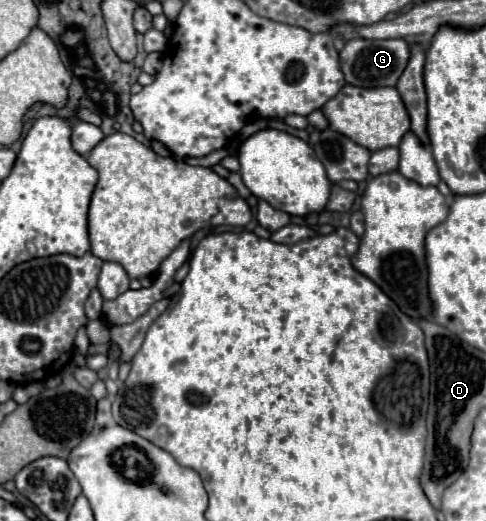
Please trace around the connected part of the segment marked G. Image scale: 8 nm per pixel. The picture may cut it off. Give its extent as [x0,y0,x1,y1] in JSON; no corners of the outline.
[340,39,412,89]

